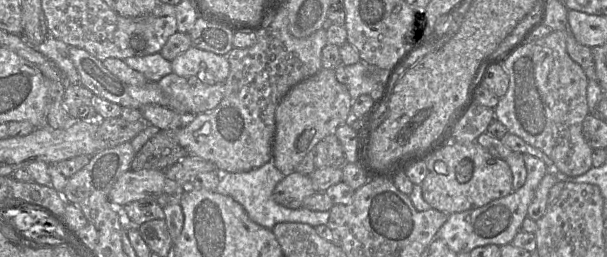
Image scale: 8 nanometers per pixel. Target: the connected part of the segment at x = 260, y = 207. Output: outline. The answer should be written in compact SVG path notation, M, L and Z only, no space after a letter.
M270 161L259 168L246 172L221 172L220 181L215 191L233 198L244 208L253 222L269 230L276 224L283 222L304 223L314 228L320 225L327 225L330 216L329 211L311 211L302 207L290 209L275 202L272 197L273 190L285 177L274 163Z

